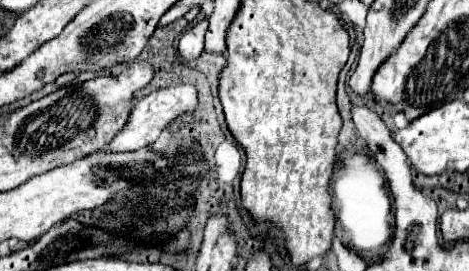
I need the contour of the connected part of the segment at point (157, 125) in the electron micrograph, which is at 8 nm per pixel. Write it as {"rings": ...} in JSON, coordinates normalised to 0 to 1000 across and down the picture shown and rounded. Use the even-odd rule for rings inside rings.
{"rings":[[[399,306],[399,314],[373,314],[373,321],[326,336],[322,351],[313,351],[301,373],[288,380],[288,395],[279,410],[279,432],[275,432],[275,454],[267,461],[262,483],[254,483],[245,498],[245,513],[228,535],[228,550],[237,550],[237,557],[284,557],[284,550],[326,535],[348,476],[356,476],[377,432],[386,432],[394,417],[412,417],[416,395],[420,395],[420,328],[416,328],[416,314]]]}

